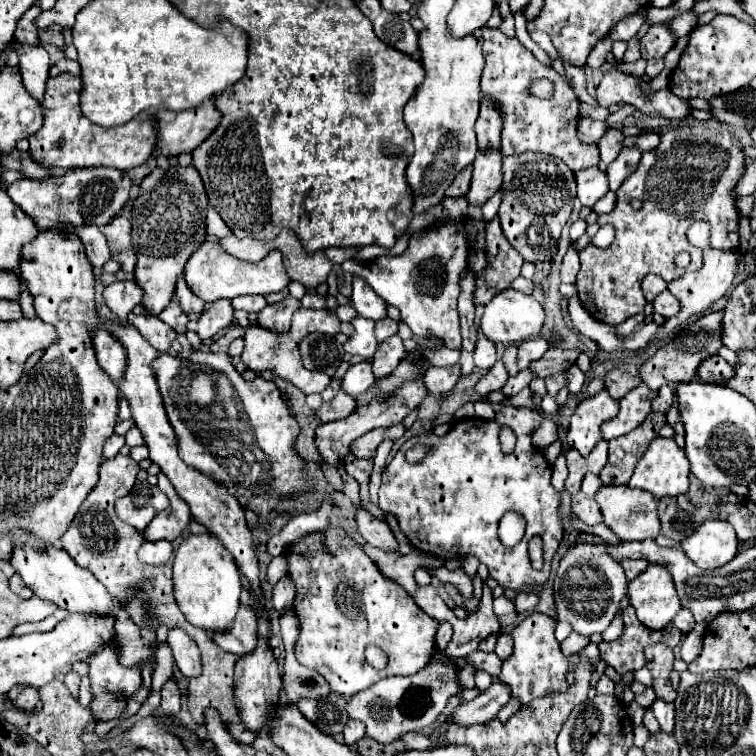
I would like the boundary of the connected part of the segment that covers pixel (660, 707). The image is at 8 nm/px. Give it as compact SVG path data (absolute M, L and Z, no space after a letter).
M656 699L648 709L654 713L654 717L658 719L658 723L660 723L664 733L672 733L674 731L674 705L672 703Z

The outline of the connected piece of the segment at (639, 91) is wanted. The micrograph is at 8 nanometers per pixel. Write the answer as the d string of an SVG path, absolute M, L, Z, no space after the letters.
M616 67L602 77L596 87L596 101L602 107L610 107L616 103L628 103L638 107L644 115L650 117L666 117L666 119L684 119L688 117L690 105L672 95L668 87L660 91L652 91L648 83L642 83L640 77L624 75Z

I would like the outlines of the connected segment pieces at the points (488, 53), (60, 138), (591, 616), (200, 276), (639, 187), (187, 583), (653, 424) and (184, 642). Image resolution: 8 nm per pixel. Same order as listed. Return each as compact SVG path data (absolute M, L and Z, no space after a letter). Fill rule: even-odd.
M482 29L482 51L486 67L482 73L480 91L482 95L494 97L502 105L502 151L504 155L520 155L526 151L540 151L562 159L572 171L594 167L600 163L598 145L584 145L578 139L580 101L576 99L568 81L548 65L542 65L516 37L506 37L500 29ZM546 77L554 83L552 99L536 99L526 91L534 79Z
M62 73L58 77L50 77L46 83L46 99L44 99L44 123L42 127L28 137L30 153L34 161L46 167L114 167L120 171L130 171L148 161L156 145L156 133L152 127L150 113L142 111L134 119L118 127L102 127L94 125L80 111L80 91L82 79L72 73Z
M578 543L572 545L564 559L560 561L556 579L554 579L554 603L558 621L566 621L572 625L572 631L578 635L602 633L616 611L620 609L620 601L626 597L626 577L620 563L616 563L602 545Z
M204 241L202 247L188 259L184 269L184 279L192 289L192 293L206 303L212 303L216 299L234 299L238 295L250 295L250 293L268 295L268 293L282 291L290 283L282 265L280 251L272 251L266 259L258 263L250 263L228 255L220 247L220 243L214 243L214 241Z
M670 125L662 129L660 145L654 151L642 153L636 173L632 173L616 191L616 209L610 215L600 215L594 225L588 225L586 233L590 237L608 223L616 229L616 237L610 247L600 249L596 245L588 245L580 251L582 267L576 287L582 305L592 313L592 317L608 325L620 325L628 317L644 311L646 299L640 283L648 273L672 281L688 271L698 271L704 265L702 251L686 241L686 229L696 219L710 223L712 249L736 251L740 245L736 185L744 171L746 163L742 145L730 131L700 125ZM632 199L642 201L640 213L634 213L630 207ZM680 251L686 251L692 257L688 269L676 269L674 265L674 257Z
M212 533L186 535L174 555L174 597L186 619L206 631L232 627L240 599L240 575L232 553L214 539Z
M650 413L642 427L636 427L628 435L608 441L608 463L600 473L602 485L626 485L640 455L646 451L650 439L658 435L658 429L666 423L664 413Z
M178 627L170 629L168 645L172 649L172 655L174 655L174 661L180 669L180 673L188 679L200 677L200 671L202 671L200 651L198 651L196 643L182 629L178 629Z

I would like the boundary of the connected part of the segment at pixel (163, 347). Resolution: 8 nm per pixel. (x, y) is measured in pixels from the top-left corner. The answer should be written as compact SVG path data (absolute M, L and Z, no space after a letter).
M128 315L128 321L140 331L140 335L156 349L156 351L168 351L170 343L176 339L174 329L170 329L164 321L160 321L154 315Z

